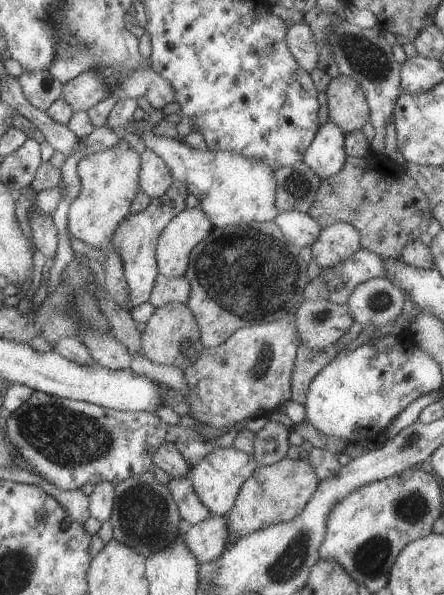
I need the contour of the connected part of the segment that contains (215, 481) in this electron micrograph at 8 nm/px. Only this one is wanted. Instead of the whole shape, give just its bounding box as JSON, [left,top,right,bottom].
[190,447,259,517]

